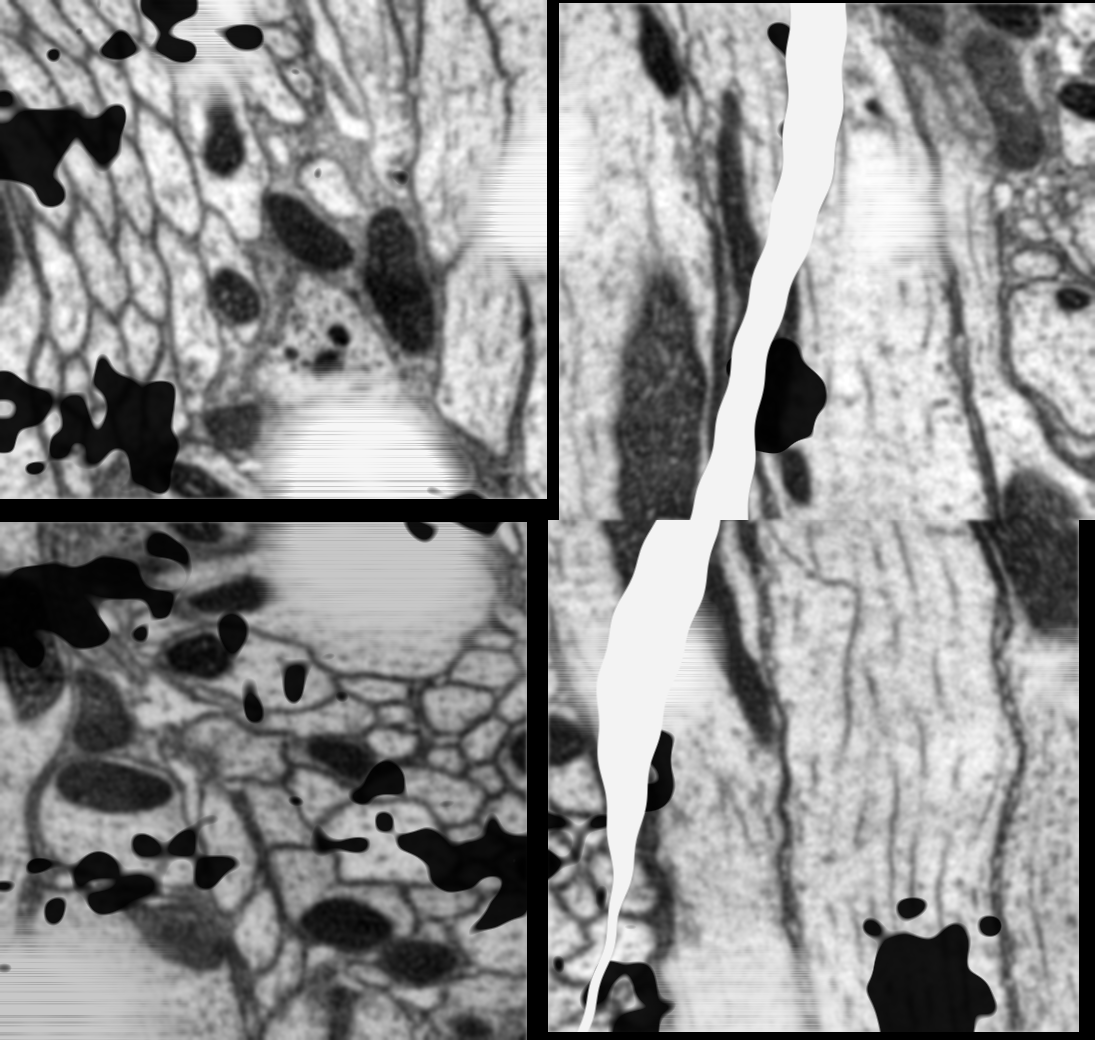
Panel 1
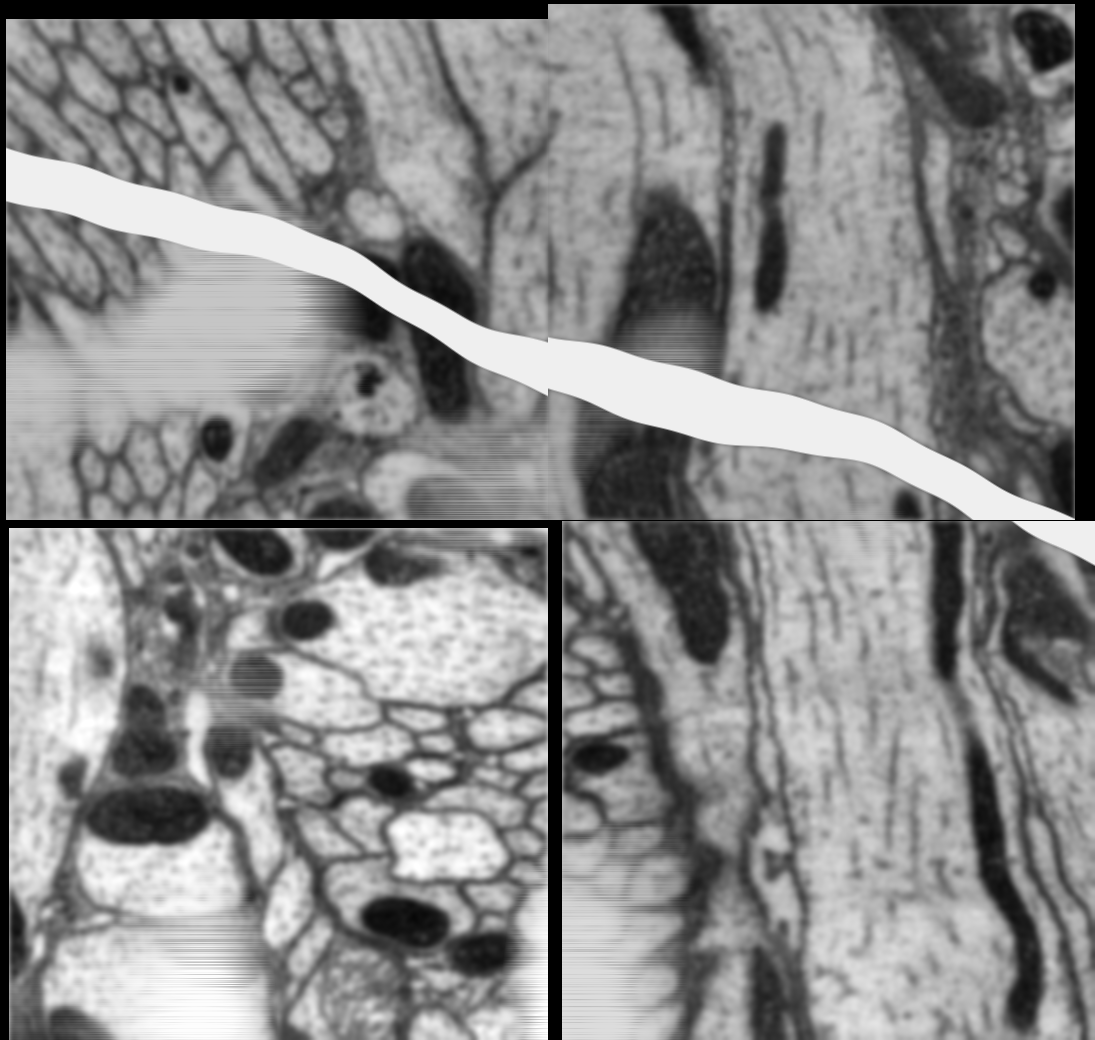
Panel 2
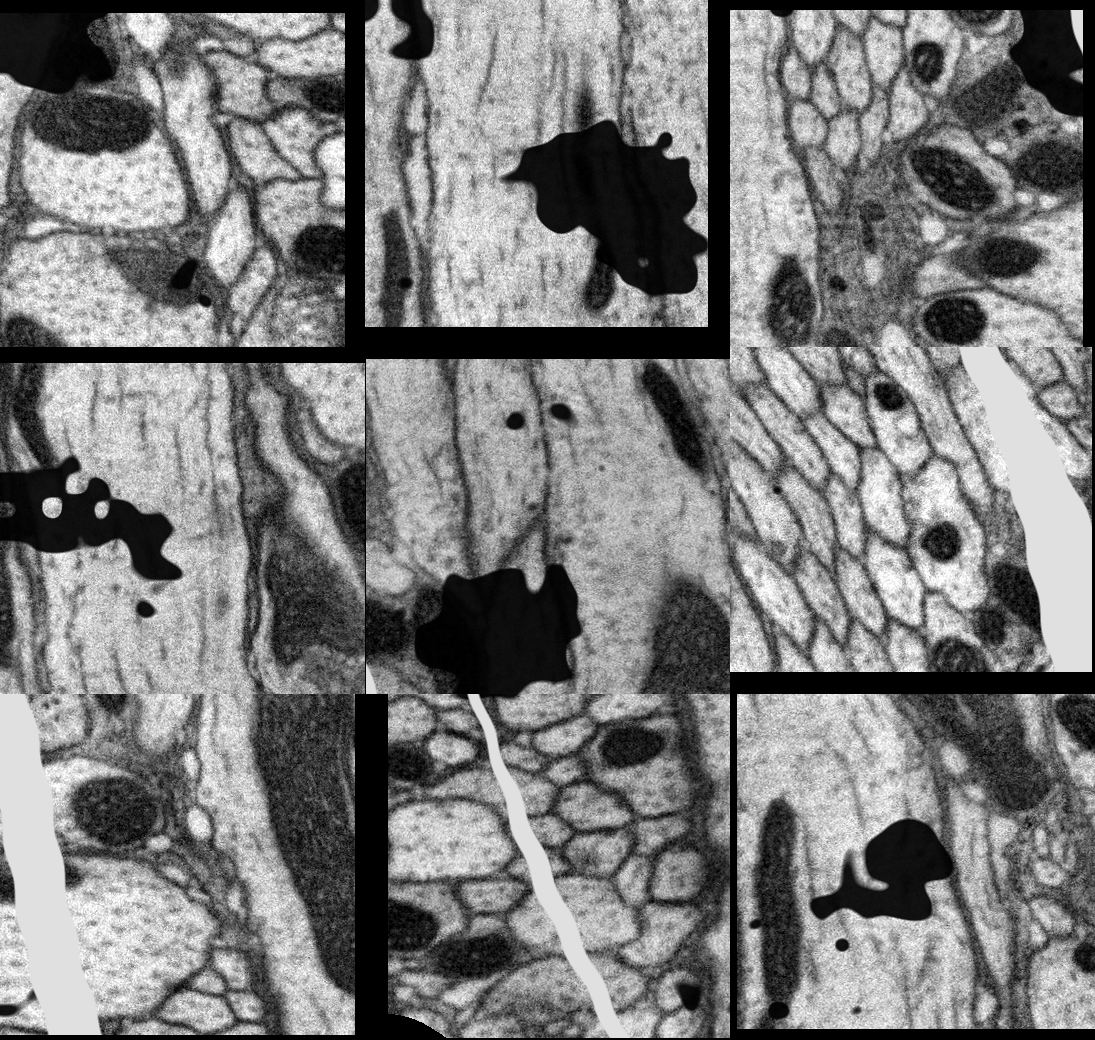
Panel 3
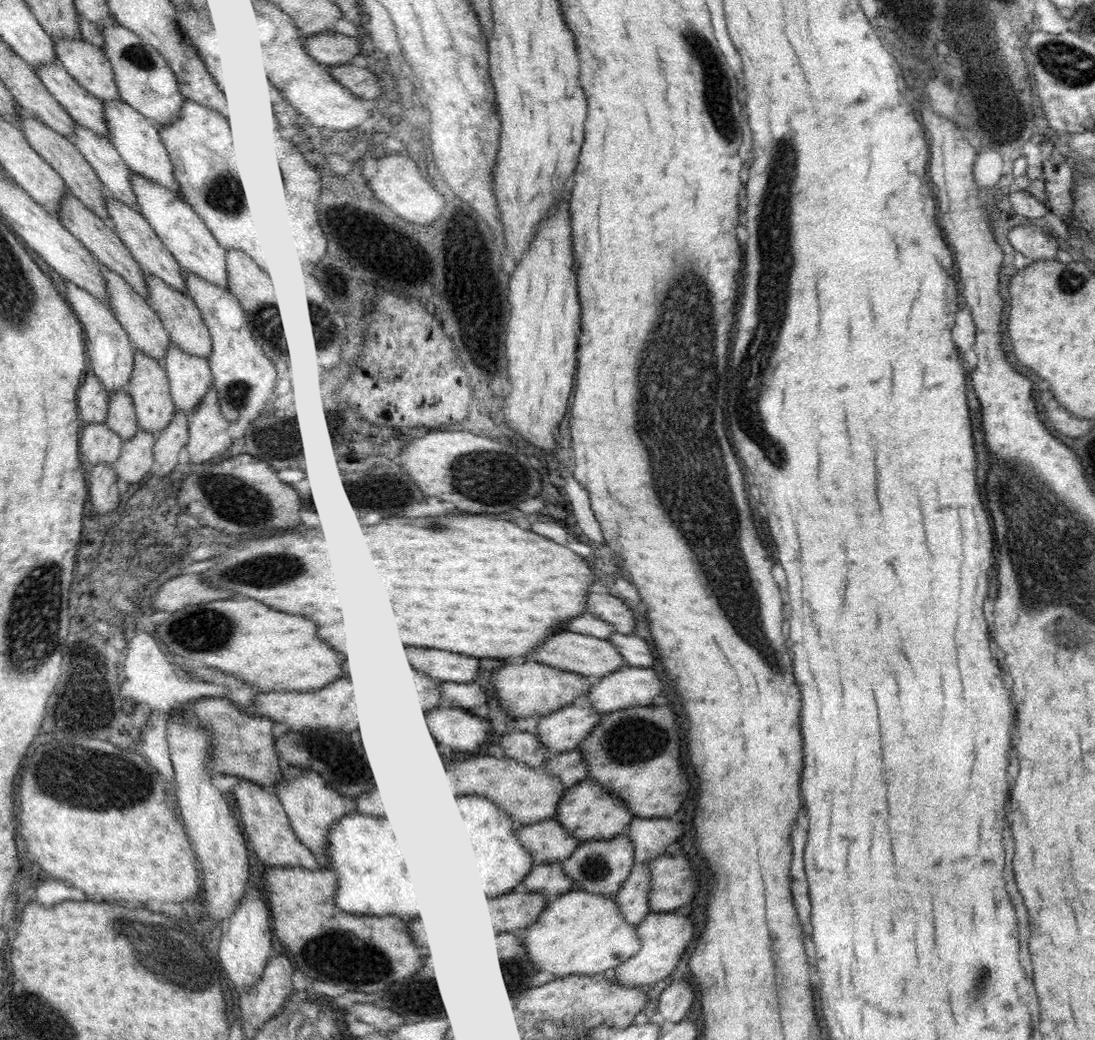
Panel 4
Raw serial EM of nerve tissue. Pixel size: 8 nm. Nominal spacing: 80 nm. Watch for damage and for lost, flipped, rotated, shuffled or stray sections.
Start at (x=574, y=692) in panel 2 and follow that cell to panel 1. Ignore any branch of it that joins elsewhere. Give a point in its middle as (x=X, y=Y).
(x=481, y=667)

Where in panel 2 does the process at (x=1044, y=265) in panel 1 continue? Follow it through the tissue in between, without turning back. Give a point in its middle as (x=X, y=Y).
(x=1014, y=244)

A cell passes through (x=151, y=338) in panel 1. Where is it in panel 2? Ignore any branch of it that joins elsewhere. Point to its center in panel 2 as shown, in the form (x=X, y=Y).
(x=176, y=432)

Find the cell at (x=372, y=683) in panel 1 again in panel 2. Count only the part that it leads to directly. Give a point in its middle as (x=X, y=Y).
(x=418, y=720)

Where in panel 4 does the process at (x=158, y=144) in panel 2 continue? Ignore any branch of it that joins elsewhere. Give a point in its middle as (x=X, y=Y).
(x=85, y=109)

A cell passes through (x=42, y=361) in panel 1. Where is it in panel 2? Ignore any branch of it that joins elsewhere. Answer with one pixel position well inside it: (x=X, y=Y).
(x=92, y=467)

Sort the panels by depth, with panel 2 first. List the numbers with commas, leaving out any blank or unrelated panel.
2, 3, 4, 1

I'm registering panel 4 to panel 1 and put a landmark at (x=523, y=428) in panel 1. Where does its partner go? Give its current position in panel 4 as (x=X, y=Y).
(x=571, y=441)

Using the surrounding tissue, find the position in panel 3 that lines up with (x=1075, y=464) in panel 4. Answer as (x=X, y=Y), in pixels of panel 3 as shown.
(x=332, y=492)

